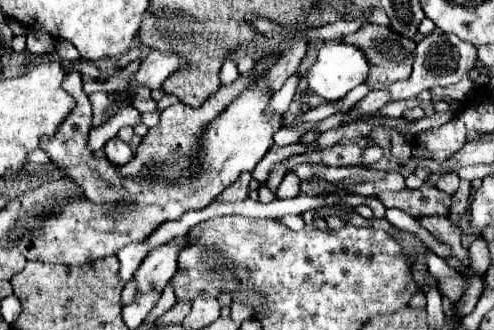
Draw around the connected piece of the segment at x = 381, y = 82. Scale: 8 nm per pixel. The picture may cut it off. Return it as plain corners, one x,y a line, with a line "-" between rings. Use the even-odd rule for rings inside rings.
364,24
358,32
354,32
352,36
346,36
344,42
358,46
360,50
364,50
368,62
370,62
370,76
366,80
366,84
372,90
378,88
388,88
392,82
400,82
404,78
410,76
412,72
412,62
414,62
414,52
416,52
416,42
408,40
400,34
396,34
390,28
378,26
378,24

